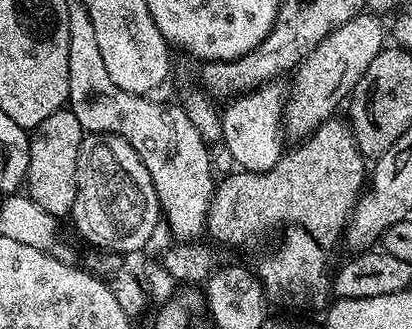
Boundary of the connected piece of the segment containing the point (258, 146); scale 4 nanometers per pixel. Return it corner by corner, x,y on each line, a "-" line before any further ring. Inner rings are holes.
277,82
266,83
253,91
247,91
231,98
225,108
221,108
222,138
226,151
234,158
233,166
244,171
266,171
283,152
278,144
280,139
280,108
284,103
284,91

